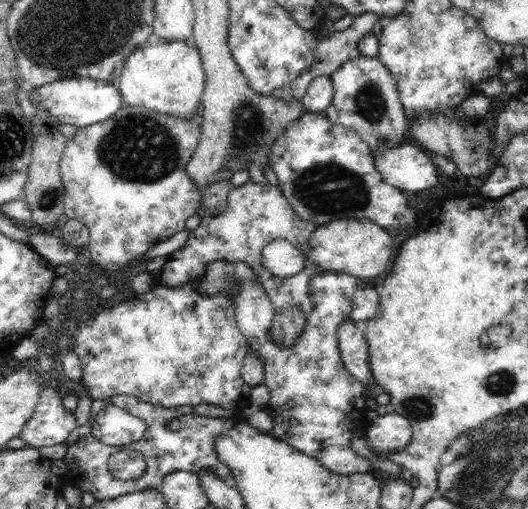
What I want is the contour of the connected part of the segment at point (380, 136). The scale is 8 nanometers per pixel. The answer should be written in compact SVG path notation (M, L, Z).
M358 53L341 63L330 79L333 83L333 99L331 107L323 115L331 123L356 131L369 146L372 155L389 145L412 141L395 77L380 58Z

